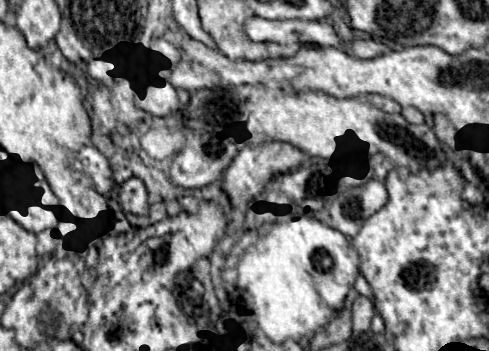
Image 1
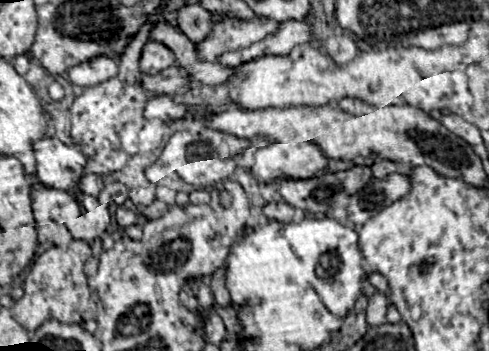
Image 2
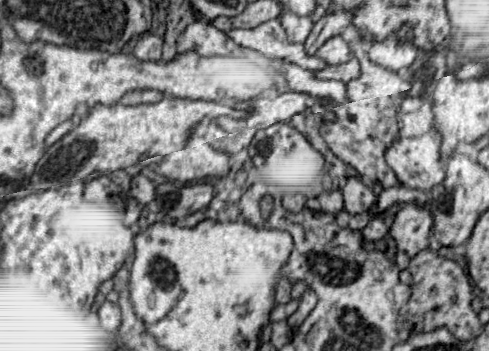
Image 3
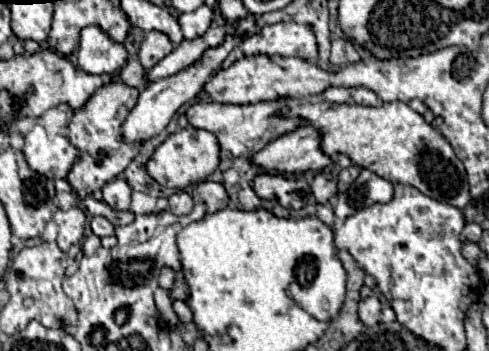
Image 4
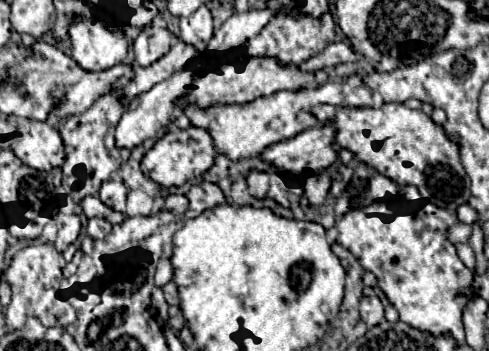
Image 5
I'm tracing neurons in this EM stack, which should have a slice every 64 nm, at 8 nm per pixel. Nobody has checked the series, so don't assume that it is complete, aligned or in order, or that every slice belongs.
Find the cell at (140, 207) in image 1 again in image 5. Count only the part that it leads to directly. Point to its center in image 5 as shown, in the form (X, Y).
(113, 194)

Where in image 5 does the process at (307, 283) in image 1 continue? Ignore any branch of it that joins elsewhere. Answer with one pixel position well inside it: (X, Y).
(224, 262)

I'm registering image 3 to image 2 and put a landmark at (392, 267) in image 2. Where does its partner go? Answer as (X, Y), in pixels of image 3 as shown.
(97, 274)

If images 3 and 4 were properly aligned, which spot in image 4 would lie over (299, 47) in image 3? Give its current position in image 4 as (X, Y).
(192, 43)

